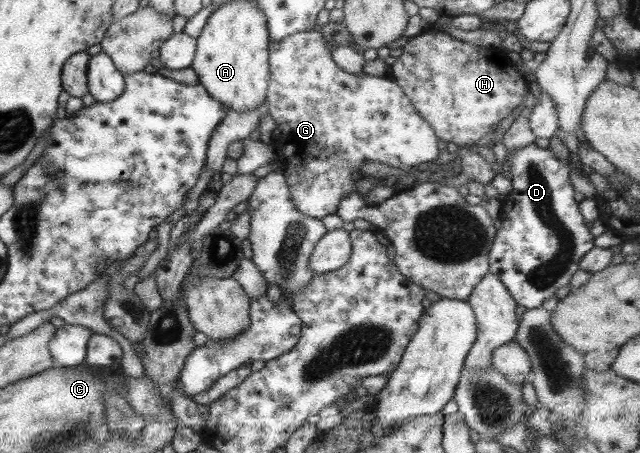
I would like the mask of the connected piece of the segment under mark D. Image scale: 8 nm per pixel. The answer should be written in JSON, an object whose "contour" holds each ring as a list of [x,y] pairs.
{"contour":[[[533,142],[522,149],[506,153],[504,164],[508,164],[512,175],[512,189],[505,195],[506,199],[500,202],[500,229],[495,231],[494,240],[490,244],[489,272],[505,285],[516,304],[522,305],[524,309],[534,309],[540,307],[545,299],[554,296],[556,289],[569,283],[571,275],[578,269],[580,257],[594,247],[593,237],[578,212],[578,203],[572,198],[569,168],[554,157],[550,149],[542,149]]]}

